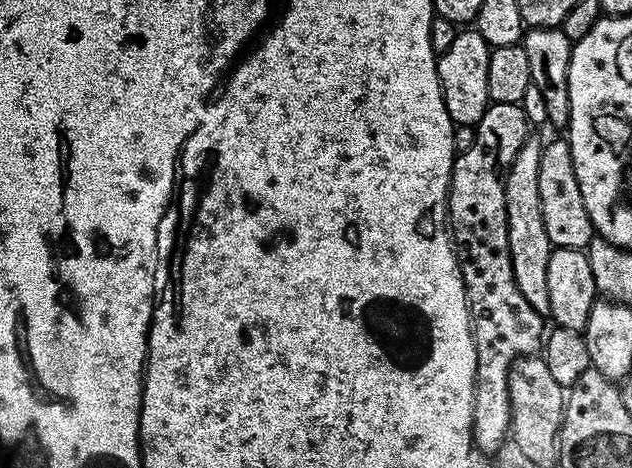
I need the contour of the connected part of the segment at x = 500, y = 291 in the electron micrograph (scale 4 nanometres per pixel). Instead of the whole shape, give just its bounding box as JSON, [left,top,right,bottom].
[447,102,547,365]

